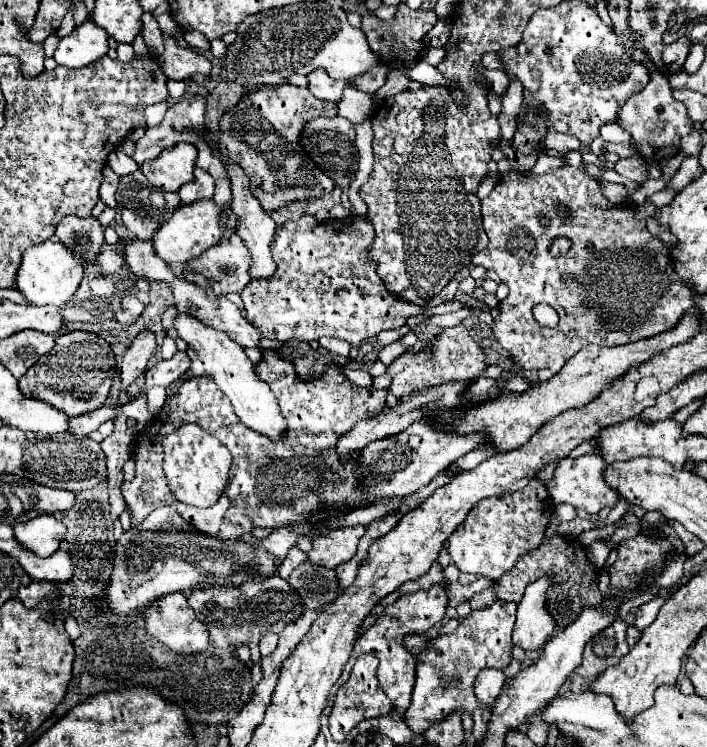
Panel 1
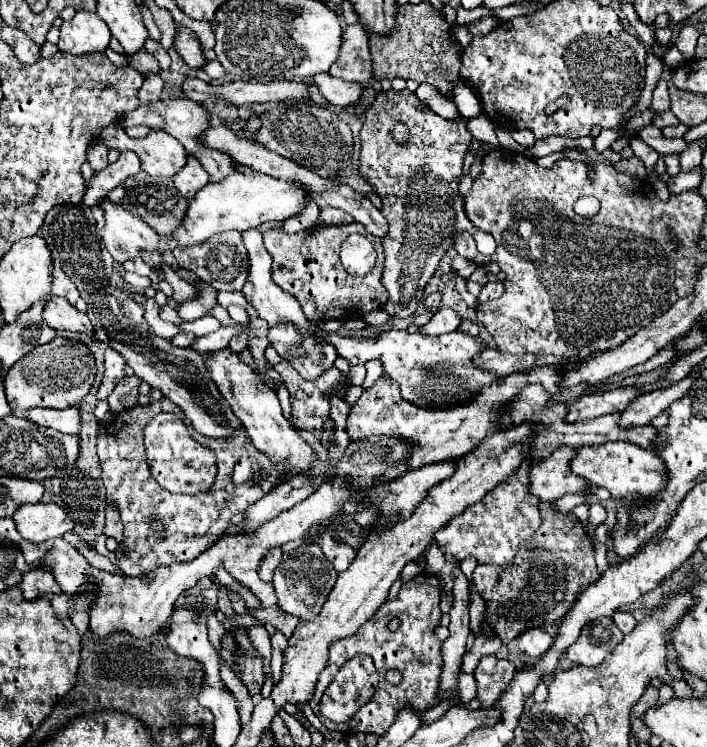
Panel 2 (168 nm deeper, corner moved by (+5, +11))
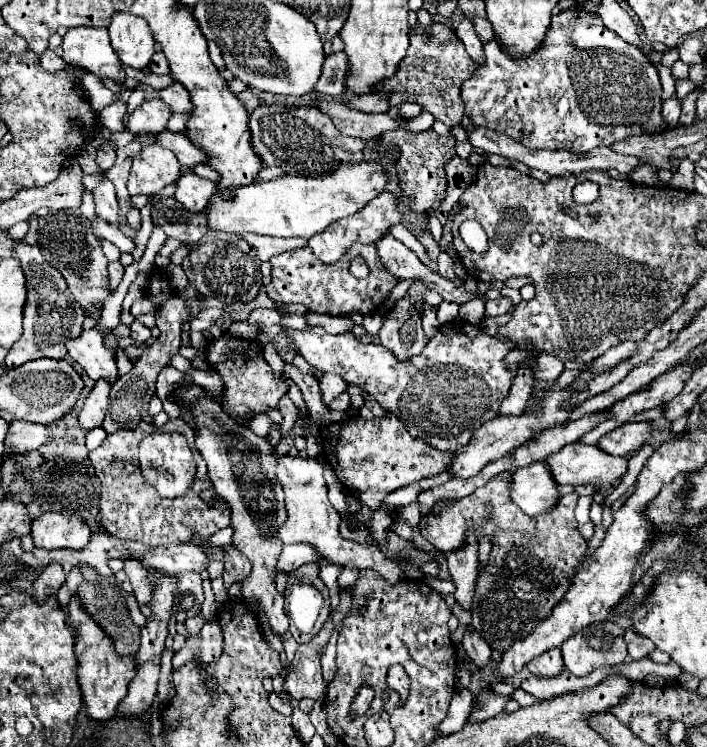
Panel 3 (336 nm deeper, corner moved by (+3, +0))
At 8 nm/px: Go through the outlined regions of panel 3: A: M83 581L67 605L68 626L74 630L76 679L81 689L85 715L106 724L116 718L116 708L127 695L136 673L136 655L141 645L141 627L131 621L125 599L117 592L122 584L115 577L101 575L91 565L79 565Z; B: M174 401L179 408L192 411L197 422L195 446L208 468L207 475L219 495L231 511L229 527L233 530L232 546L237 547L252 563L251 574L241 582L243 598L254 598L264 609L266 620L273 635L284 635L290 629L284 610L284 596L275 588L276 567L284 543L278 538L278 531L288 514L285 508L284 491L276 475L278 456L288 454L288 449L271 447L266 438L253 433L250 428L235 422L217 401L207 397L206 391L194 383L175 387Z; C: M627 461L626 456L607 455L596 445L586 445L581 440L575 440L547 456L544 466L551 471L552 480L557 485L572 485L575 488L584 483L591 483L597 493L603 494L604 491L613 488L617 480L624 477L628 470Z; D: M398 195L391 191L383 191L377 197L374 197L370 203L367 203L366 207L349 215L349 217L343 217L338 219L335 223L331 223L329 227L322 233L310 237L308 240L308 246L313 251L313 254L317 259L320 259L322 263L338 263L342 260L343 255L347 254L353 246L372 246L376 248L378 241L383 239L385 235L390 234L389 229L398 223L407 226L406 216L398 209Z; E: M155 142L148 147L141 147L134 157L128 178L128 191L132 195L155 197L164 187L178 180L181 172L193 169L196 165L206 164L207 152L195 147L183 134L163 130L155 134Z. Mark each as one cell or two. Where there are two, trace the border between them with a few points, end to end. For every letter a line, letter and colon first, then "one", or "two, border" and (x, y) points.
A: two, border (73, 595), (102, 629), (114, 650), (121, 655), (132, 655), (135, 658)
B: one
C: one
D: one
E: two, border (154, 144), (156, 143), (168, 148), (183, 170)

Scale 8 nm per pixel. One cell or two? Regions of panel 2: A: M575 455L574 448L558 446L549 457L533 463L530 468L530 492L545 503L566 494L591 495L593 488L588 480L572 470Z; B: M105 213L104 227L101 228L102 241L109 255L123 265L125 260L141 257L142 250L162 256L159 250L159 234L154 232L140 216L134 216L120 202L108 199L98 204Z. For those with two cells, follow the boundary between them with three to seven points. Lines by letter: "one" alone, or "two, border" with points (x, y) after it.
A: one
B: one

